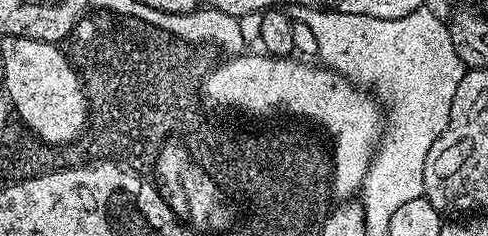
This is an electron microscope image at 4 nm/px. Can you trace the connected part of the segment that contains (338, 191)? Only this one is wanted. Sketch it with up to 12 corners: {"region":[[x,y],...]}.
{"region":[[233,60],[214,100],[306,112],[333,195],[359,195],[384,131],[367,89],[314,62]]}

